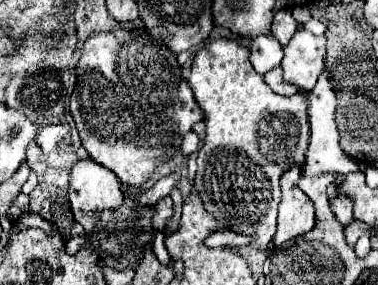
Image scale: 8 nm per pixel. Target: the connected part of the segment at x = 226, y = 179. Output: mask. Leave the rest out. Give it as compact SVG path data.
M217 39L205 49L199 49L187 81L193 89L195 101L205 113L207 125L207 135L197 157L197 175L193 187L199 191L203 207L207 207L207 211L211 211L219 223L227 223L227 231L249 235L251 247L257 251L267 251L277 225L277 205L281 197L279 177L291 169L291 165L303 167L305 163L305 151L309 145L307 99L301 93L291 97L273 93L263 81L263 75L255 73L253 65L249 63L249 49L231 39Z

